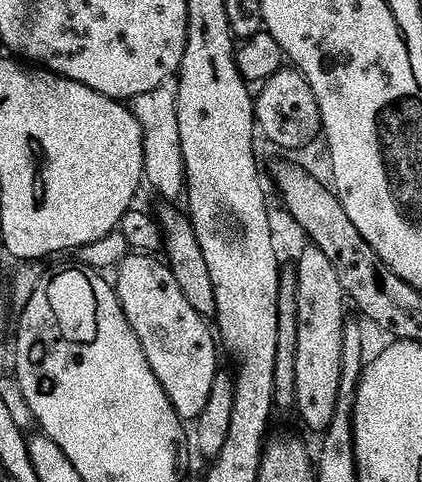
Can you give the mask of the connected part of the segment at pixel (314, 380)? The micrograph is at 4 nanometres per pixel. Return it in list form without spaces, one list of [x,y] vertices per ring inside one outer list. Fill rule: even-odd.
[[[307,244],[293,266],[296,269],[296,297],[299,304],[295,409],[309,428],[323,431],[333,418],[337,400],[345,294],[337,279],[337,271],[333,271],[333,263],[329,263],[329,259],[325,259],[325,251],[315,245]]]

